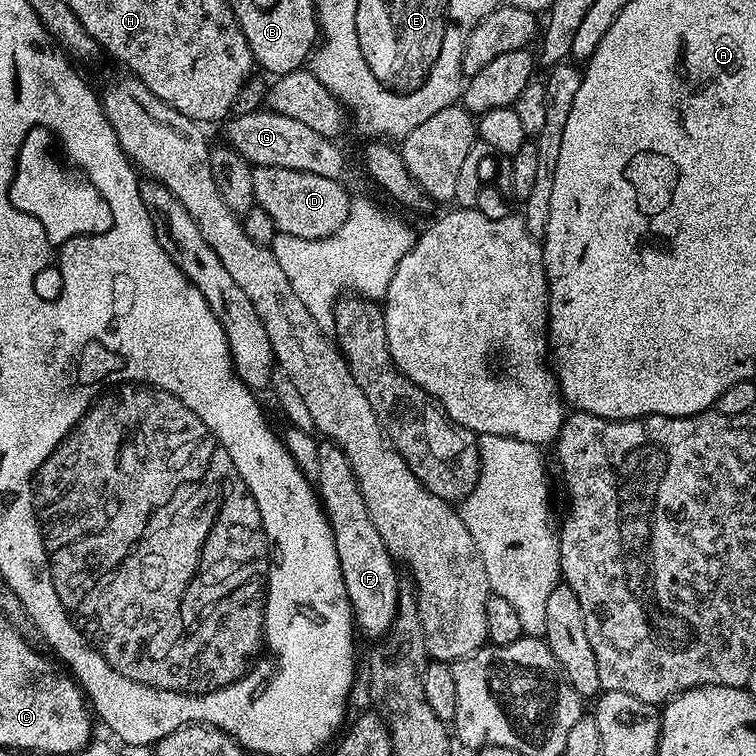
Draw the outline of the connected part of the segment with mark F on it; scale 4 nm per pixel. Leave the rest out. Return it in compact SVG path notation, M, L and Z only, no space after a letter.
M331 442L320 444L318 478L314 484L324 512L332 524L338 566L342 566L342 578L346 582L346 594L352 607L355 627L361 637L369 636L369 641L379 641L387 636L396 611L400 609L400 593L396 584L397 565L382 542L382 534L378 534L374 522L370 522L370 514L366 510L366 502L362 498L354 470L338 445Z

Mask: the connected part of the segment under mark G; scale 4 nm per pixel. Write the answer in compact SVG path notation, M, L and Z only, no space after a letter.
M261 110L254 114L233 115L227 124L227 147L242 154L242 158L257 168L270 166L302 170L306 174L322 174L322 178L330 178L345 186L351 185L352 168L343 150L336 145L337 141L310 130L310 126L294 118L286 118L286 114Z

